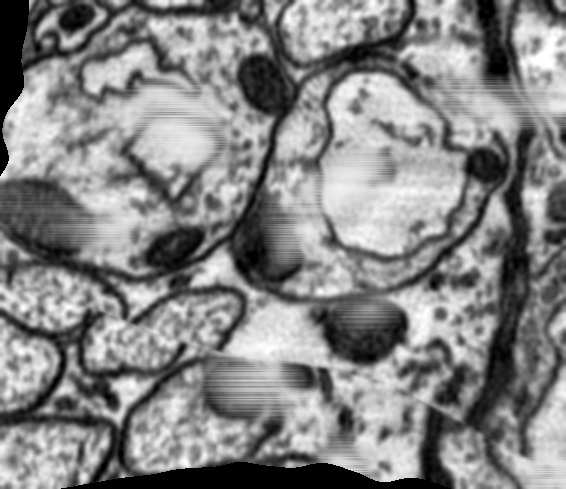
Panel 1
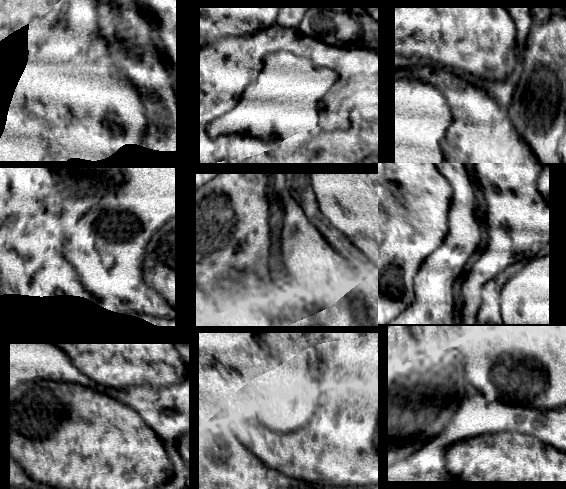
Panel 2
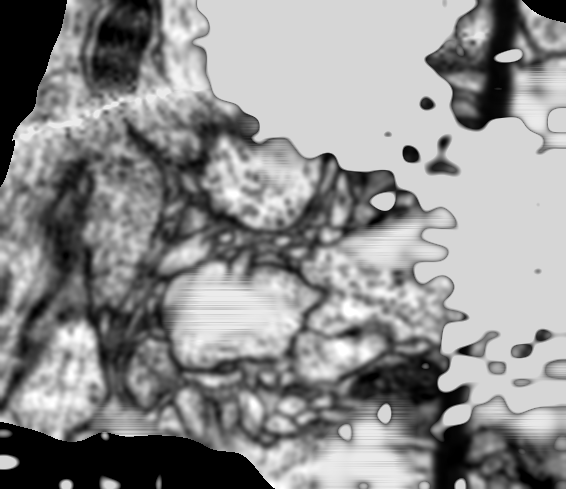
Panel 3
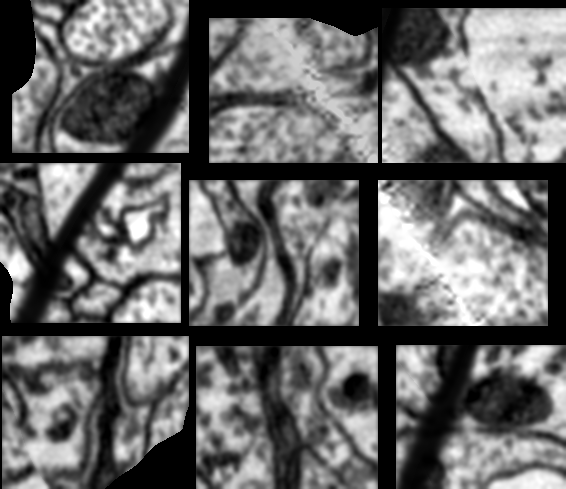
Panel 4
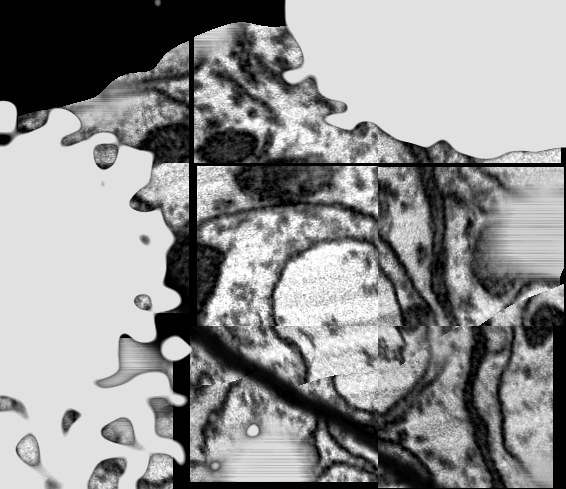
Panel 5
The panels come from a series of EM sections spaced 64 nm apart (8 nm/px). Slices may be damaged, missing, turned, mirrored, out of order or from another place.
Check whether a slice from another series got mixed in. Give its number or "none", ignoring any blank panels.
3

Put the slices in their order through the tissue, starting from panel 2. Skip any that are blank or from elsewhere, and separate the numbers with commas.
2, 5, 1, 4

